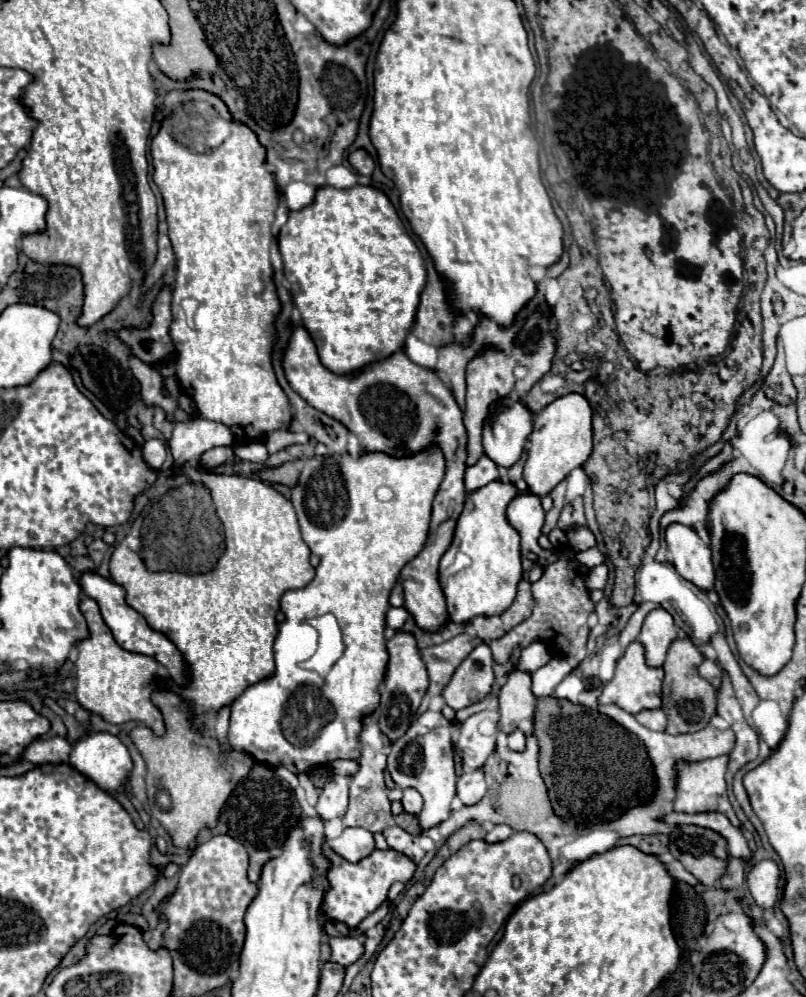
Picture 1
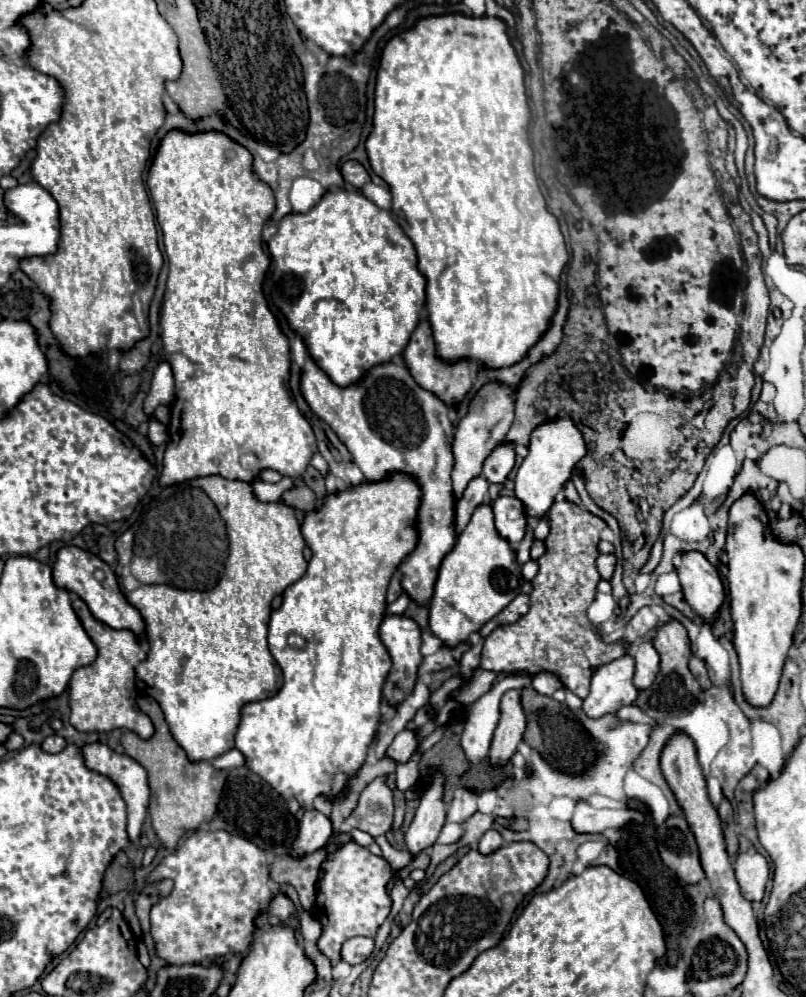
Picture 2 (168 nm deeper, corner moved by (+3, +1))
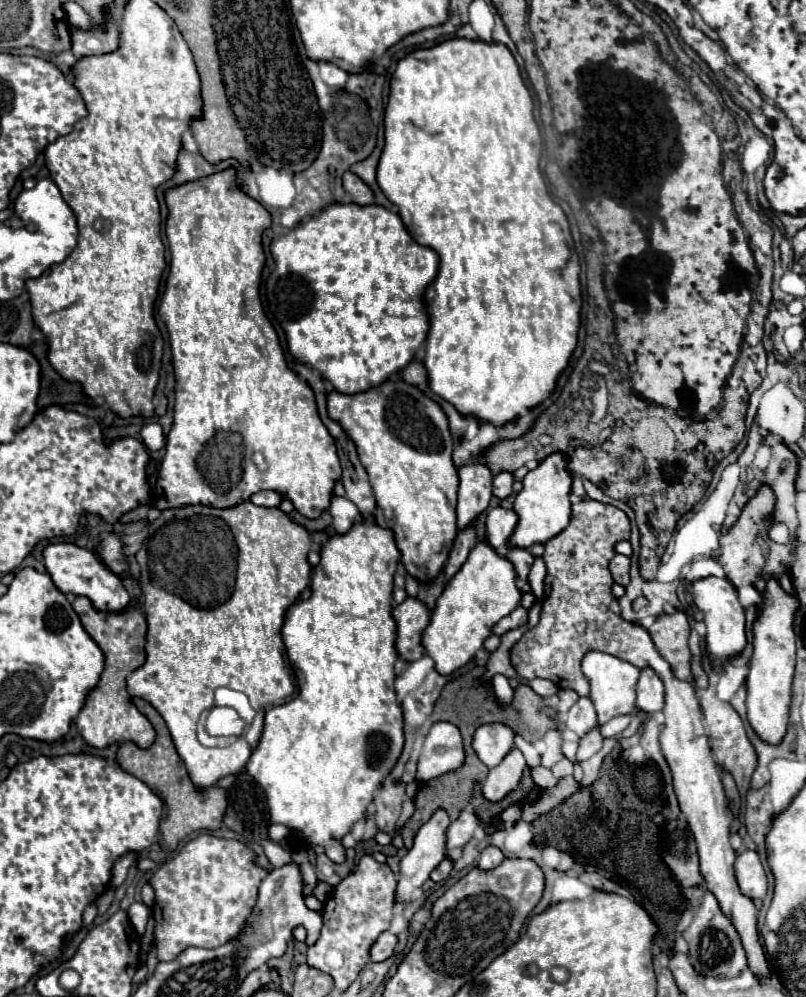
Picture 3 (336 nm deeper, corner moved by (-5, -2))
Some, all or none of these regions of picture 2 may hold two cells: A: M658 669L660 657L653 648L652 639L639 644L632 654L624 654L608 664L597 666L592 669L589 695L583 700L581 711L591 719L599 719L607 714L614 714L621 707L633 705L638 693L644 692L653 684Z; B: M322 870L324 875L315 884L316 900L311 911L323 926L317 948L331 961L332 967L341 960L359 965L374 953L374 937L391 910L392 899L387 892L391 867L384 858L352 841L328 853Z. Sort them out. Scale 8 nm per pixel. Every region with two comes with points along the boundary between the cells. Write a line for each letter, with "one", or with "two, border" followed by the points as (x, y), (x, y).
A: two, border (632, 653), (634, 660), (632, 684), (638, 692)
B: two, border (373, 937), (354, 935), (348, 939), (340, 948), (342, 959)

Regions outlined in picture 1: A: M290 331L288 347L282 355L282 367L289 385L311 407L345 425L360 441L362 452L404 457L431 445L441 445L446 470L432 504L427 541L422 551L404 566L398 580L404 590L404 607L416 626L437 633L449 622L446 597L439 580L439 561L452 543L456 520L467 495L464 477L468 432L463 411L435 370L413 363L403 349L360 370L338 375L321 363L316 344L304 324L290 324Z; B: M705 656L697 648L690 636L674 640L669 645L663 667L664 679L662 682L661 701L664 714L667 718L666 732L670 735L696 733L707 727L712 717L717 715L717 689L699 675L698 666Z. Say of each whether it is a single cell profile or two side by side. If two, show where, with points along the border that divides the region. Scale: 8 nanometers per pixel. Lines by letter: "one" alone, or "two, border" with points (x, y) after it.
A: one
B: one

